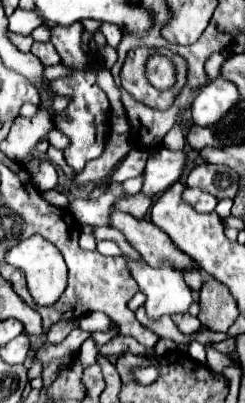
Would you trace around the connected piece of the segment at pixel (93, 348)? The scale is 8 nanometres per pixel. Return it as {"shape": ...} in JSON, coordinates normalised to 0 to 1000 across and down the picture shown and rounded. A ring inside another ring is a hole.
{"shape":[[[359,839],[359,844],[335,854],[318,888],[327,888],[327,898],[343,903],[343,913],[359,913],[359,908],[376,908],[376,903],[392,898],[392,883],[400,883],[400,859],[392,859],[392,849],[384,849],[376,839]]]}

